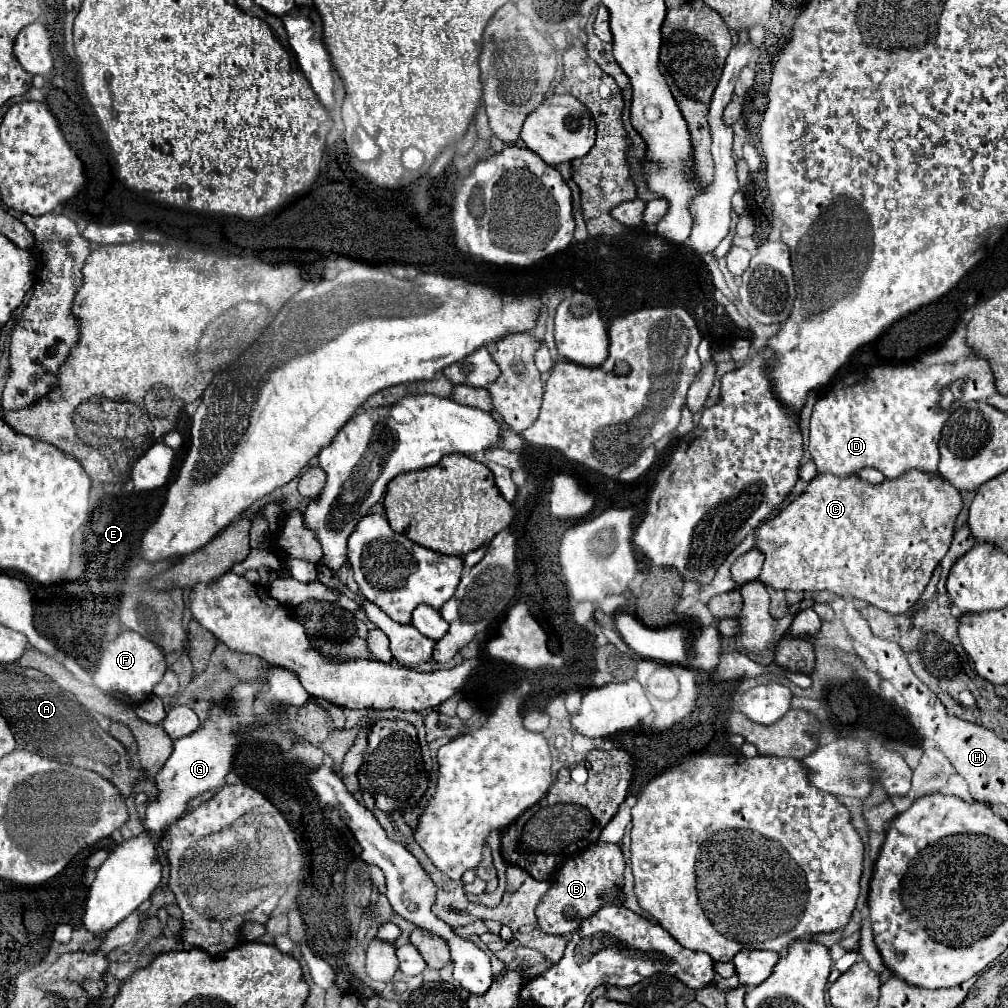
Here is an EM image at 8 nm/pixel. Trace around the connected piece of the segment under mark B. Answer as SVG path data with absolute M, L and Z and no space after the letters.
M596 843L590 849L582 851L580 855L568 859L558 873L554 873L554 883L546 897L542 899L542 905L536 909L538 927L544 933L552 935L568 935L578 929L582 923L582 917L590 917L594 909L600 909L604 901L600 899L602 893L608 893L612 887L616 887L622 881L624 875L624 857L622 849L616 843Z

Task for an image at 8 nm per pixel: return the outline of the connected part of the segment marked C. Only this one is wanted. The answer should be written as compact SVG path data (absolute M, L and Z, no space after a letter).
M910 469L910 471L902 473L900 477L896 477L896 479L884 479L878 485L870 485L868 481L860 479L858 475L854 475L854 477L834 477L832 473L818 473L808 483L806 491L800 497L796 497L780 513L776 513L774 517L766 519L758 527L754 547L764 553L764 565L762 565L762 571L758 575L758 581L762 585L766 585L766 587L776 589L776 591L830 591L830 593L836 593L836 595L840 595L844 599L862 599L862 601L866 601L866 603L870 603L870 605L874 605L878 609L884 609L884 611L888 611L892 615L906 613L920 599L922 591L926 589L926 585L928 585L928 581L932 577L932 571L938 567L938 563L948 553L950 541L952 541L952 535L954 535L954 523L956 523L956 517L958 517L960 511L962 511L960 491L954 489L954 487L950 487L948 481L942 479L936 473L926 473L926 471Z

